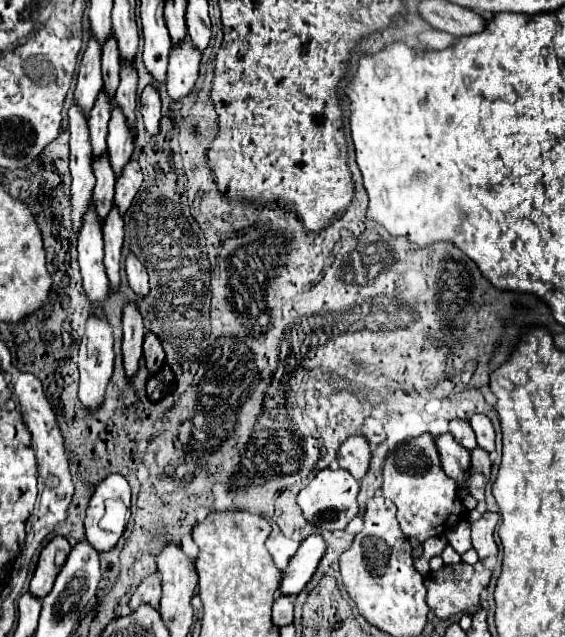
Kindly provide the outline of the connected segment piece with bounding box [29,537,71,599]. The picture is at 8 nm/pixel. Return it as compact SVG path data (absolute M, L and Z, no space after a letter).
M55 537L53 541L47 543L47 547L41 551L39 555L39 563L37 563L37 569L31 577L31 583L29 583L29 593L37 599L45 599L47 593L51 593L53 589L53 583L61 571L61 567L55 565L55 555L57 551L65 551L69 553L71 547L67 543L67 539L63 537Z

